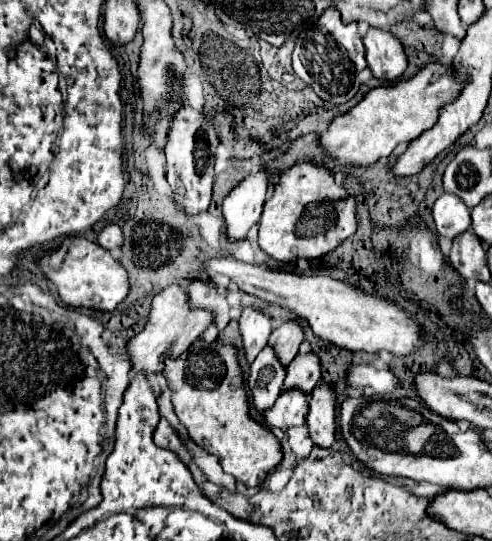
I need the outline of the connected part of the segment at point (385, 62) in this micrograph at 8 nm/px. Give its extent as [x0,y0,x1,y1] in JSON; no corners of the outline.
[363,28,407,80]

